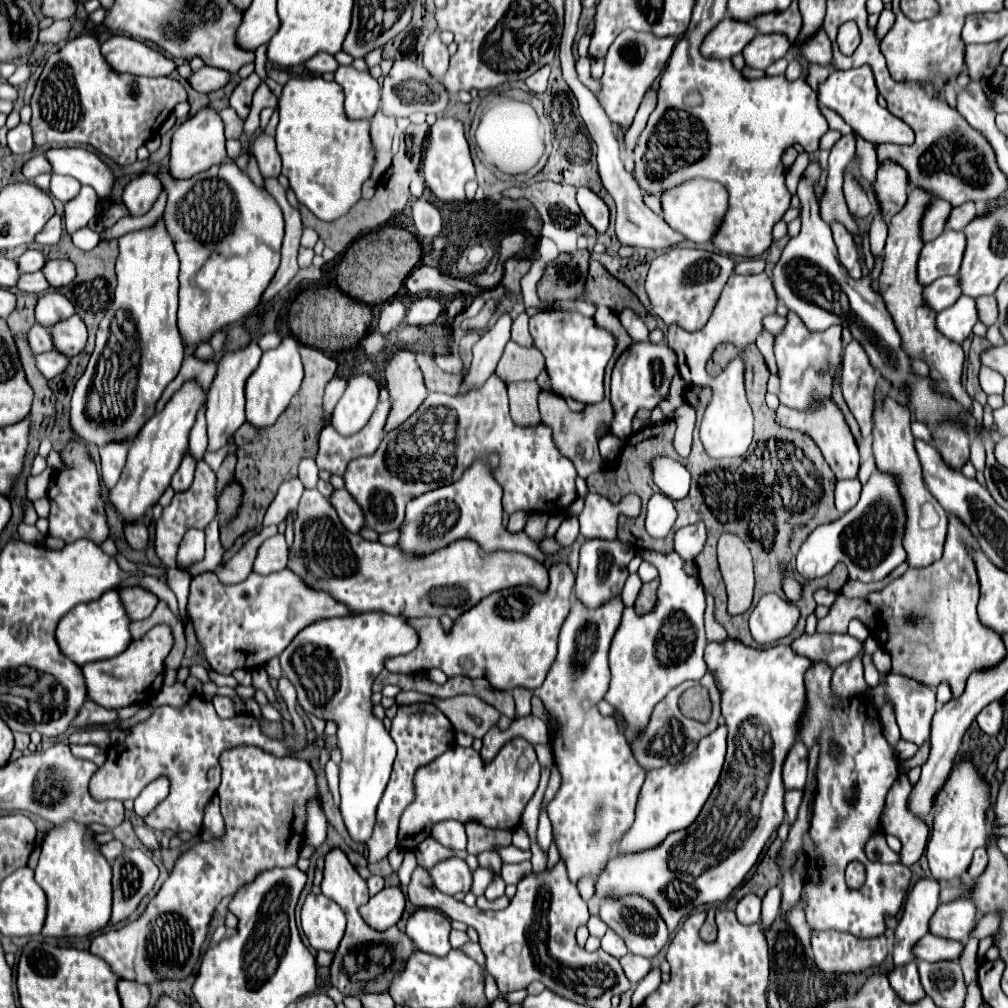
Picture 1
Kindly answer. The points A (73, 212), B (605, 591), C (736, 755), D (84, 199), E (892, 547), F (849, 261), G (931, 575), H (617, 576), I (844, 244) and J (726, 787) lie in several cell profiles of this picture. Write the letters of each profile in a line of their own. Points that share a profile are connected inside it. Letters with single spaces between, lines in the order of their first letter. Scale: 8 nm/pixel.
A D
B H
C J
E
F I
G

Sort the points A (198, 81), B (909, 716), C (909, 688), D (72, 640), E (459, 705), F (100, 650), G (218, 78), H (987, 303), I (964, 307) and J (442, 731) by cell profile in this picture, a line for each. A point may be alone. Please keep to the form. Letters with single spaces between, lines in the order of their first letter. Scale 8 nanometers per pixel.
A G
B C
D F
E
H
I
J

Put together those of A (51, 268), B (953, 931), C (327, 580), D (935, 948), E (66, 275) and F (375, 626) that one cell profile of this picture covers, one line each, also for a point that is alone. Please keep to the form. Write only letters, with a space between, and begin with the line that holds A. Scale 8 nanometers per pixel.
A E
B
C
D
F

